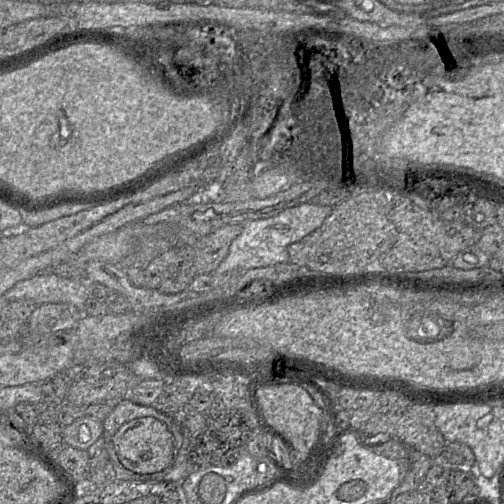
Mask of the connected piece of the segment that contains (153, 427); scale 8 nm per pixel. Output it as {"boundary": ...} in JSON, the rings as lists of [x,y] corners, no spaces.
{"boundary":[[[137,418],[123,424],[113,436],[113,445],[121,464],[136,474],[165,470],[174,460],[174,442],[166,425],[155,418]]]}

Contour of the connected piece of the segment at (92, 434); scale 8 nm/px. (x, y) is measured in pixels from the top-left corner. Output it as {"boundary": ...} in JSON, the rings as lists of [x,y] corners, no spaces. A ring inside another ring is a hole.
{"boundary":[[[85,415],[63,427],[62,443],[65,446],[87,450],[102,435],[103,421]]]}

